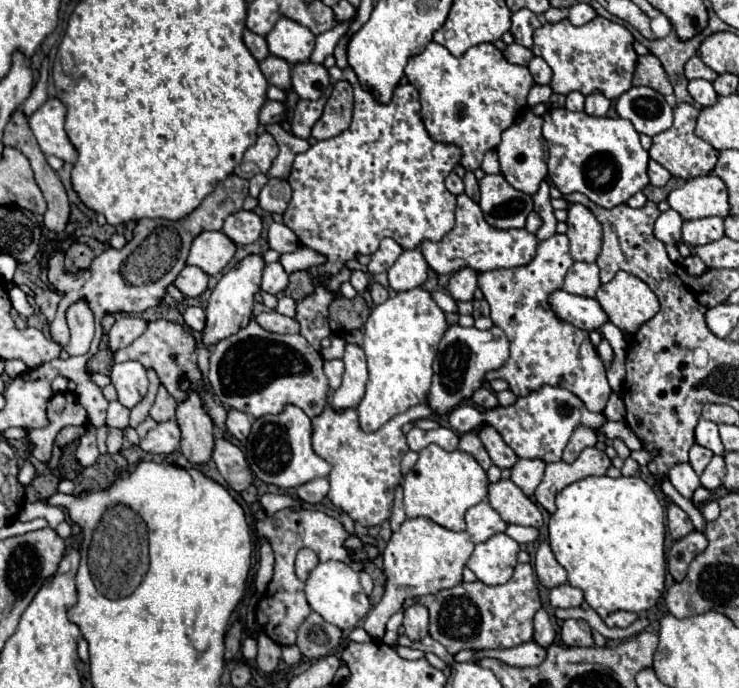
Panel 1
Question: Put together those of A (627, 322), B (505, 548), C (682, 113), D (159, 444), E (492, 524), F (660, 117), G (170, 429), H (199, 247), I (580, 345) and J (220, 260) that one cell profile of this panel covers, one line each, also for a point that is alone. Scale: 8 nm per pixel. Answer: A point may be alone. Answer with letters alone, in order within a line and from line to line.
A
B
C
D G
E
F
H J
I

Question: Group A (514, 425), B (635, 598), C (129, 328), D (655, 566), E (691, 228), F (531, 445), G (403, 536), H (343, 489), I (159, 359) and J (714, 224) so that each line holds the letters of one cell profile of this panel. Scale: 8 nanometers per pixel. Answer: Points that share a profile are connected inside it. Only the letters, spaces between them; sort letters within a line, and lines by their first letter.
A F
B D
C
E J
G
H
I

